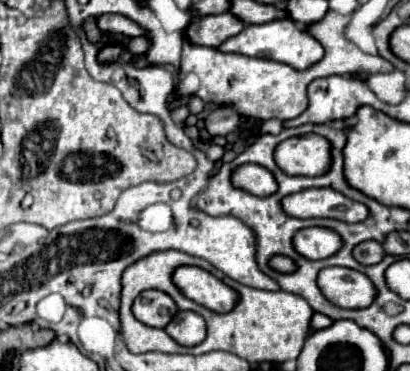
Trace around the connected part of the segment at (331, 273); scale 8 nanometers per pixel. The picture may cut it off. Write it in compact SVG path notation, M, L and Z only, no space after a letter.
M325 268L319 272L317 282L325 298L339 308L367 308L377 296L371 278L351 268Z

